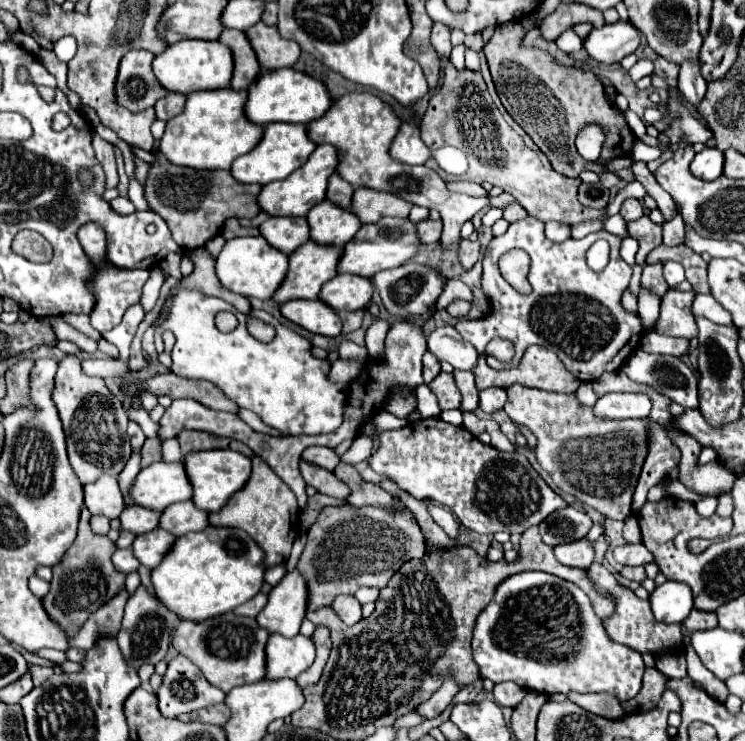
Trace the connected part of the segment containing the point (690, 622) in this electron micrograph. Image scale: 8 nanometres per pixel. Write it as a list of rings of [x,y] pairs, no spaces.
[[[692,609],[690,615],[684,619],[682,625],[688,629],[688,633],[692,633],[692,631],[708,631],[708,629],[714,629],[718,625],[718,621],[716,621],[716,615],[714,613],[704,613],[704,611]]]

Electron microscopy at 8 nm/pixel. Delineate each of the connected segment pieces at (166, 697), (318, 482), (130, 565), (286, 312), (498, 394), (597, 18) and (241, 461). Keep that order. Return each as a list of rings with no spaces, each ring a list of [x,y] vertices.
[[[178,655],[168,663],[164,673],[158,707],[164,717],[178,717],[180,713],[222,703],[224,697],[226,693],[210,685],[192,661]]]
[[[300,461],[300,473],[302,473],[306,485],[314,487],[318,493],[336,497],[340,501],[346,501],[350,495],[350,487],[344,487],[344,483],[340,483],[340,479],[336,479],[336,475],[332,475],[330,471],[326,471],[322,467]]]
[[[128,547],[128,549],[118,549],[118,551],[114,553],[112,561],[114,561],[116,571],[122,571],[124,575],[134,573],[134,571],[140,567],[140,563],[138,563],[138,559],[132,555],[132,549],[130,549],[130,547]]]
[[[288,301],[280,307],[280,313],[300,325],[302,329],[310,331],[310,333],[316,333],[316,335],[324,335],[324,337],[338,337],[340,335],[340,329],[342,329],[342,323],[340,319],[336,317],[336,313],[322,301]]]
[[[488,387],[480,391],[480,403],[478,407],[484,413],[494,413],[498,409],[502,409],[506,403],[506,391],[502,387]]]
[[[564,3],[558,5],[554,13],[546,15],[540,23],[540,31],[542,37],[546,41],[554,41],[562,31],[574,27],[576,23],[592,23],[594,27],[602,27],[604,25],[604,17],[600,11],[586,7],[586,5],[578,5],[578,3]]]
[[[214,449],[214,451],[192,451],[188,455],[184,455],[184,467],[186,467],[186,475],[188,475],[188,481],[192,483],[192,489],[194,489],[194,495],[192,495],[192,501],[198,509],[206,511],[206,513],[214,513],[218,511],[232,493],[236,493],[248,479],[250,475],[250,459],[238,451],[220,451],[220,449]]]

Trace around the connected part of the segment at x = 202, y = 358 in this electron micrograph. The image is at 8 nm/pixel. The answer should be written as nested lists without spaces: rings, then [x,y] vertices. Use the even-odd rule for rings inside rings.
[[[188,289],[178,291],[178,295],[174,297],[174,305],[170,309],[168,319],[162,325],[156,327],[156,349],[158,349],[158,353],[164,351],[162,333],[164,331],[172,331],[174,337],[176,337],[176,343],[174,343],[174,349],[170,351],[170,357],[172,357],[170,371],[174,371],[176,375],[190,377],[190,379],[208,379],[208,381],[212,381],[238,407],[254,411],[268,427],[278,429],[282,433],[286,433],[286,435],[334,433],[342,425],[342,407],[344,407],[344,397],[346,397],[348,385],[330,383],[326,379],[330,365],[324,359],[312,357],[312,353],[310,353],[312,345],[304,337],[300,337],[292,329],[280,325],[278,319],[274,319],[266,311],[252,309],[250,315],[256,317],[256,319],[262,319],[264,323],[270,323],[276,329],[276,337],[270,343],[262,343],[262,341],[254,339],[250,335],[250,331],[246,329],[246,315],[236,311],[230,303],[226,303],[226,301],[222,301],[218,297],[208,297],[208,295],[200,293],[200,291],[188,291]],[[218,311],[230,311],[230,313],[236,315],[238,327],[232,333],[220,333],[216,329],[214,317],[216,317]]]

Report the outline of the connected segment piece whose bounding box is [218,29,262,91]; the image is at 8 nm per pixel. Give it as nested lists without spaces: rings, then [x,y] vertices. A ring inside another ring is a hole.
[[[224,29],[218,41],[228,45],[234,57],[234,75],[232,75],[230,87],[236,91],[246,89],[262,71],[246,35],[242,35],[242,31],[236,31],[236,29]]]

